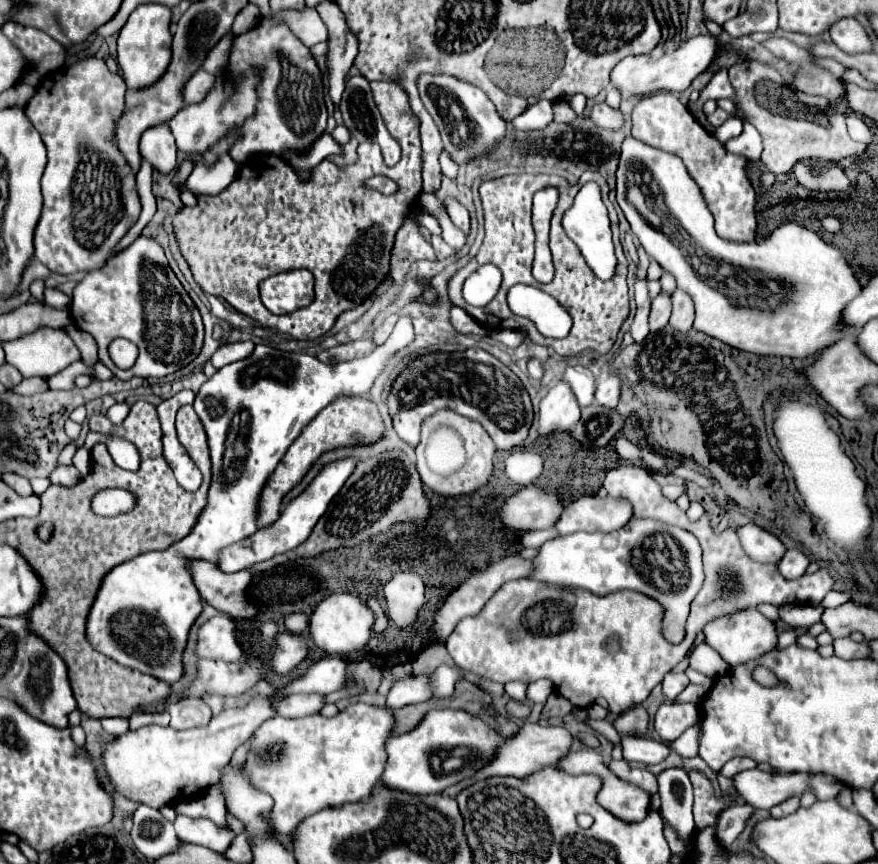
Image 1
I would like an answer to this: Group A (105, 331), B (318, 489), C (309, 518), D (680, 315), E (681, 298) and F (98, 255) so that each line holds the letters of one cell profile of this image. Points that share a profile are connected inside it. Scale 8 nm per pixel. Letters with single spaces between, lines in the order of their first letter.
A
B C
D E
F

